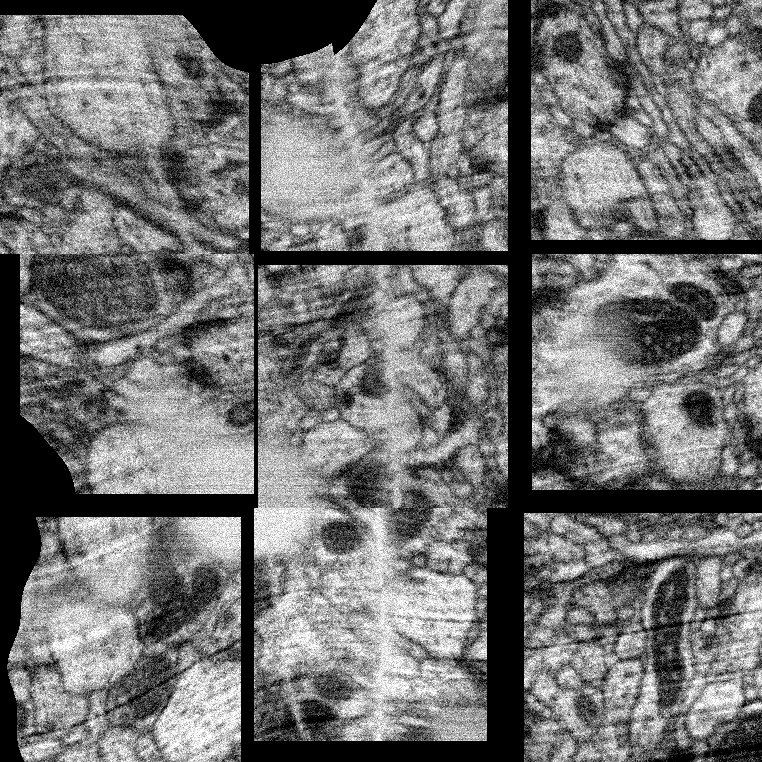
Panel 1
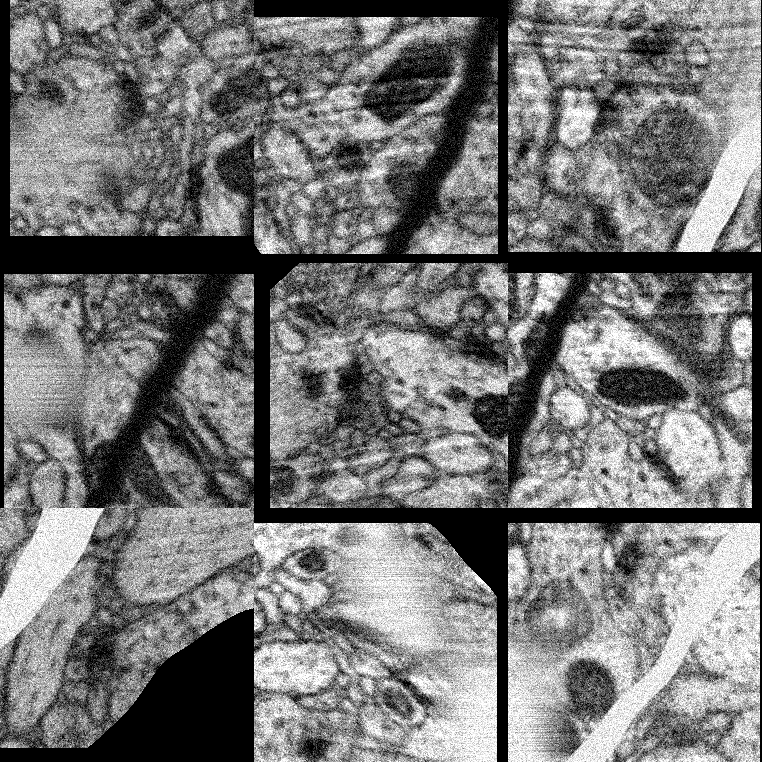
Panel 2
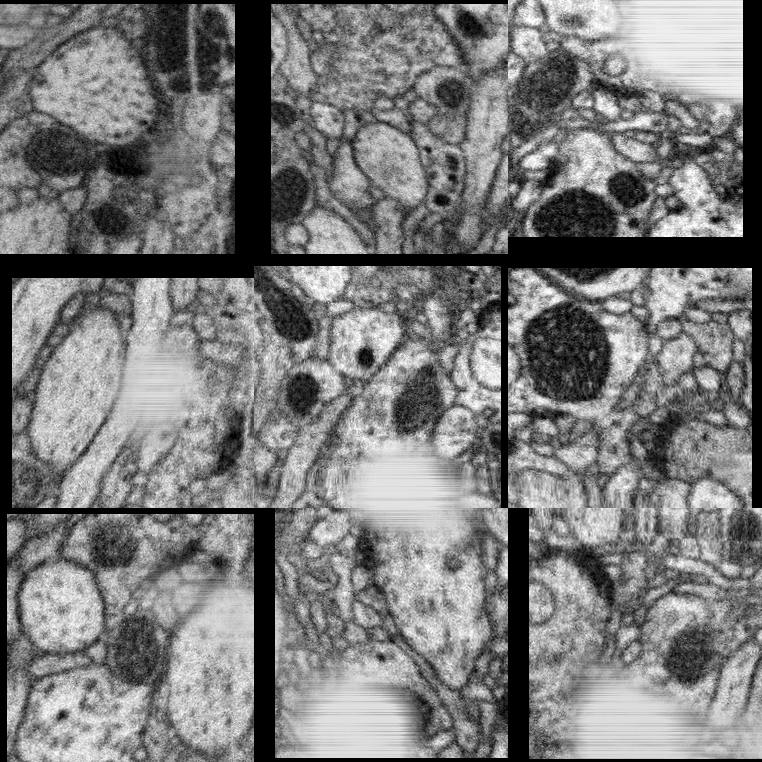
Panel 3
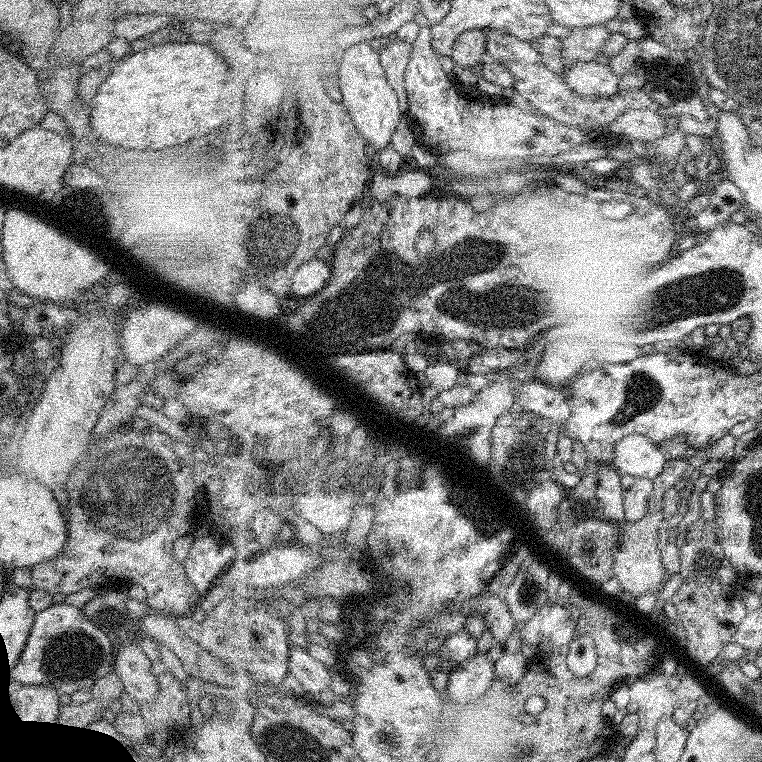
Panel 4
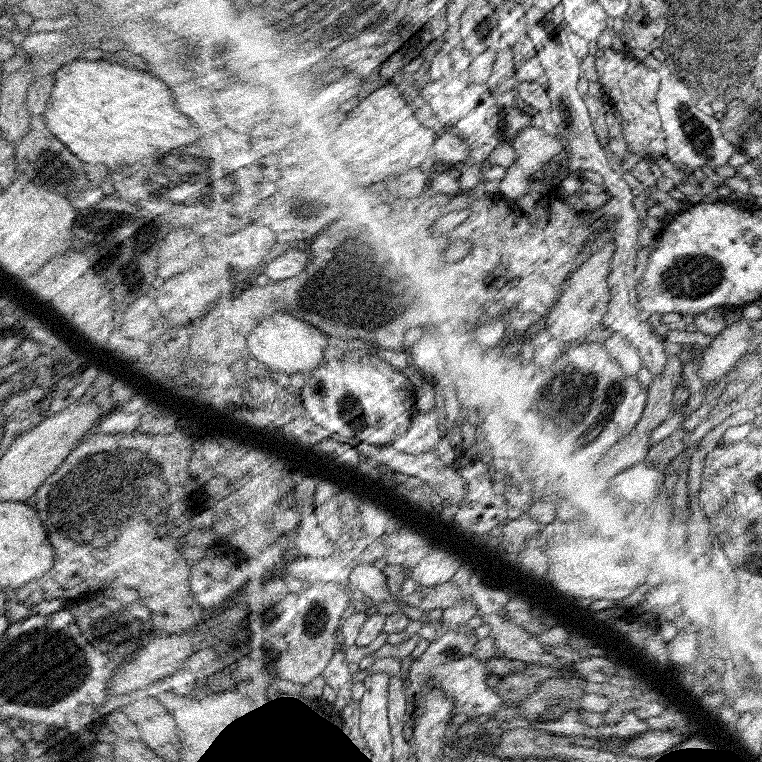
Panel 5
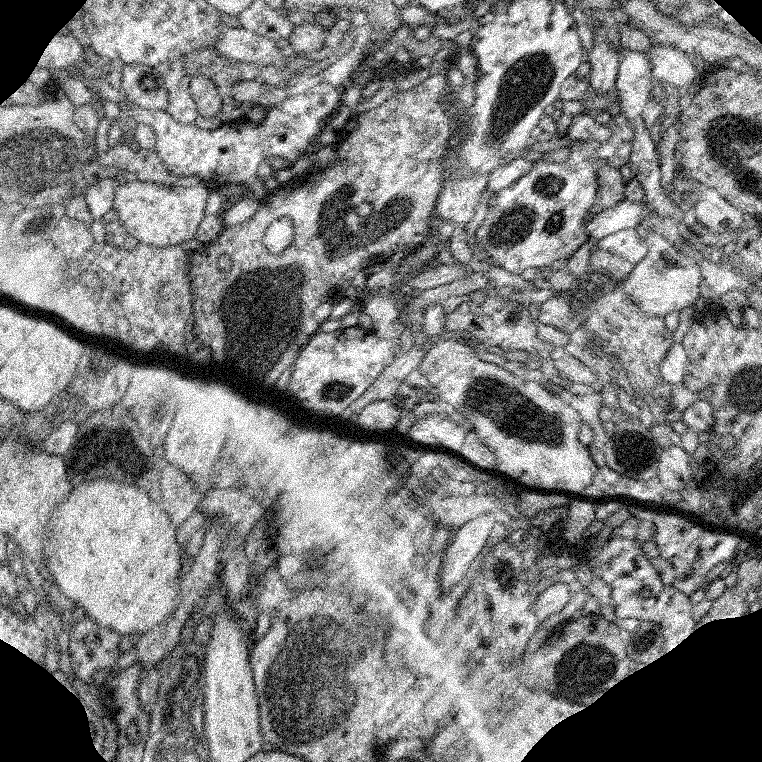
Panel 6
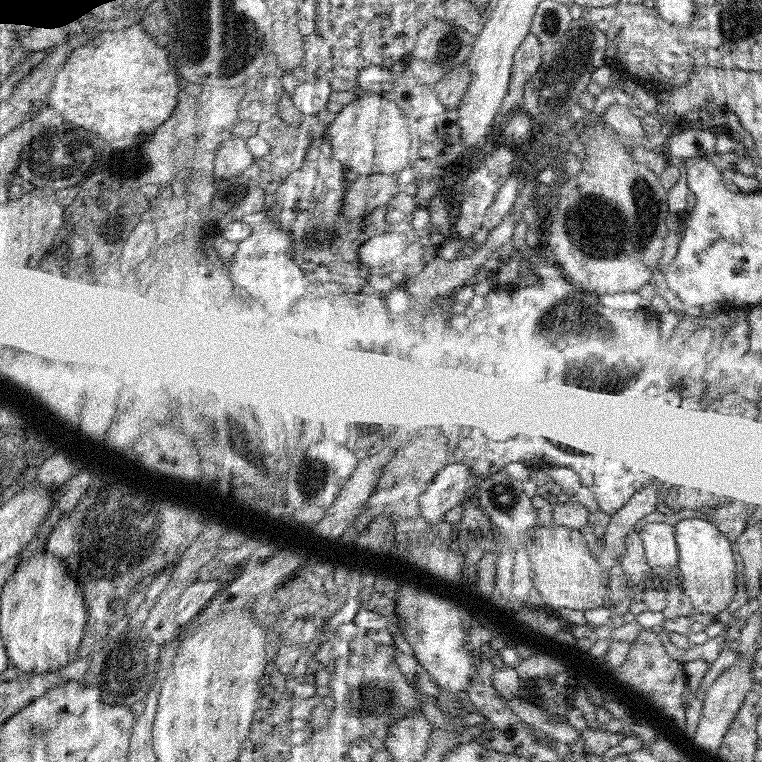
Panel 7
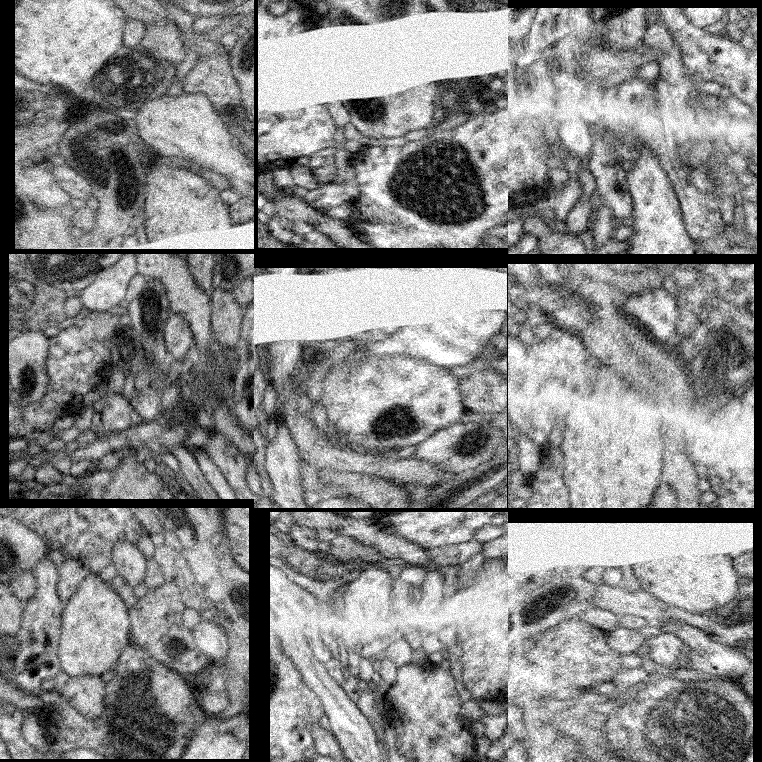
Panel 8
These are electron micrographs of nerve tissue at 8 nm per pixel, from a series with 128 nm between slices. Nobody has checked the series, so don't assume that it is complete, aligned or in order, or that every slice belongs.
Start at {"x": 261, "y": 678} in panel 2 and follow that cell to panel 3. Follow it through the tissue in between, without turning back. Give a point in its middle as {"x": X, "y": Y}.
{"x": 388, "y": 157}

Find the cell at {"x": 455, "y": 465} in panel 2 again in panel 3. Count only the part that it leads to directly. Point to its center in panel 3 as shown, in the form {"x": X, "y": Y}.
{"x": 753, "y": 522}

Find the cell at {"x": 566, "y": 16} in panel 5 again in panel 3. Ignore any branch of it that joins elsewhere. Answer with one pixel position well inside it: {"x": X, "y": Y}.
{"x": 573, "y": 11}

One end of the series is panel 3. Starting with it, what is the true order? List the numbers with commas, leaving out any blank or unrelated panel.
3, 7, 8, 1, 5, 6, 4, 2

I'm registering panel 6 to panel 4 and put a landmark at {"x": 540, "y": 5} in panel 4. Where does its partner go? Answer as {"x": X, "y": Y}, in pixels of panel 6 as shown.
{"x": 212, "y": 9}

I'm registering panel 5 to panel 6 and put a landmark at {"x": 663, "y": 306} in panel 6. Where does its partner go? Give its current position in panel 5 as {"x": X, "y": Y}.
{"x": 593, "y": 586}

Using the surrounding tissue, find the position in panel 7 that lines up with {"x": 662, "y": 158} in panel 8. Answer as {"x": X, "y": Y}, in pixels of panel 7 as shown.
{"x": 420, "y": 654}

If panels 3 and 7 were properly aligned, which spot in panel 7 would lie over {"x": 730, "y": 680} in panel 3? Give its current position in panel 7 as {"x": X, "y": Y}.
{"x": 706, "y": 730}

